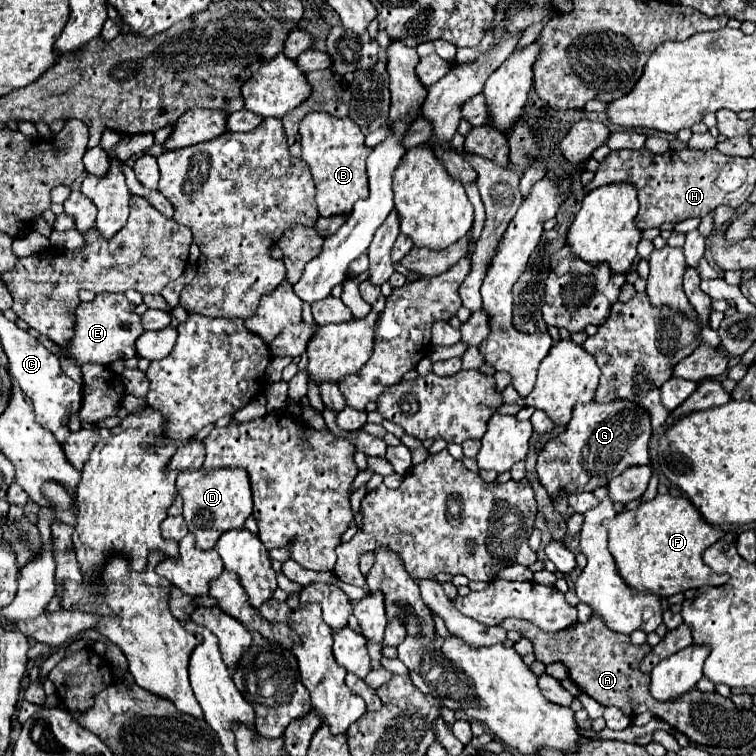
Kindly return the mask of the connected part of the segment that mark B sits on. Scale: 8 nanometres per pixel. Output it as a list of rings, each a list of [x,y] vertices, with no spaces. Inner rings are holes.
[[[308,113],[300,125],[300,137],[302,159],[308,163],[316,183],[316,201],[320,217],[350,215],[354,203],[370,195],[366,159],[372,149],[364,145],[364,133],[348,117],[336,119],[326,113]]]

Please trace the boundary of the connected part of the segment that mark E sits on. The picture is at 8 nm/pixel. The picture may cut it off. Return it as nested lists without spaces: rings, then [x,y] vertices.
[[[100,293],[94,301],[80,303],[76,307],[76,323],[74,323],[74,337],[66,349],[60,353],[66,359],[76,361],[78,365],[84,363],[100,363],[110,365],[114,359],[120,357],[134,357],[136,347],[134,341],[144,333],[140,315],[134,313],[136,305],[130,303],[122,293]]]

